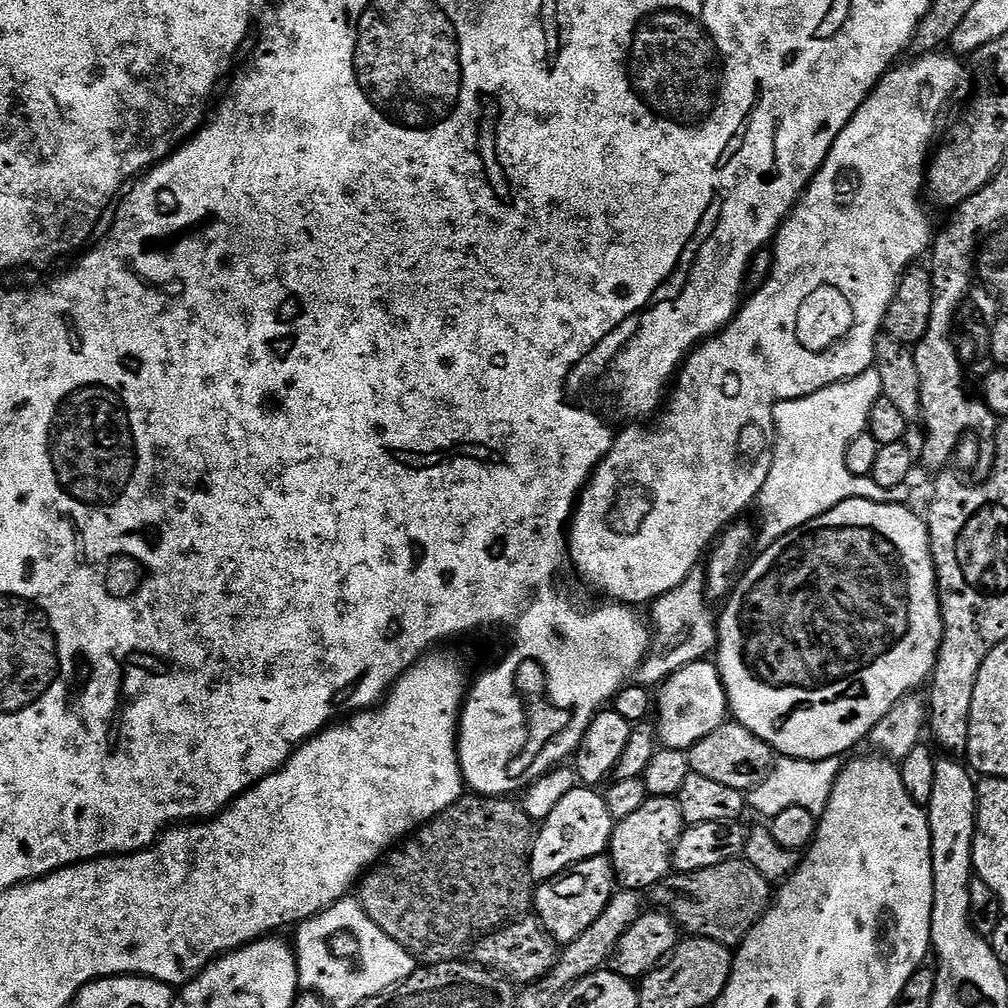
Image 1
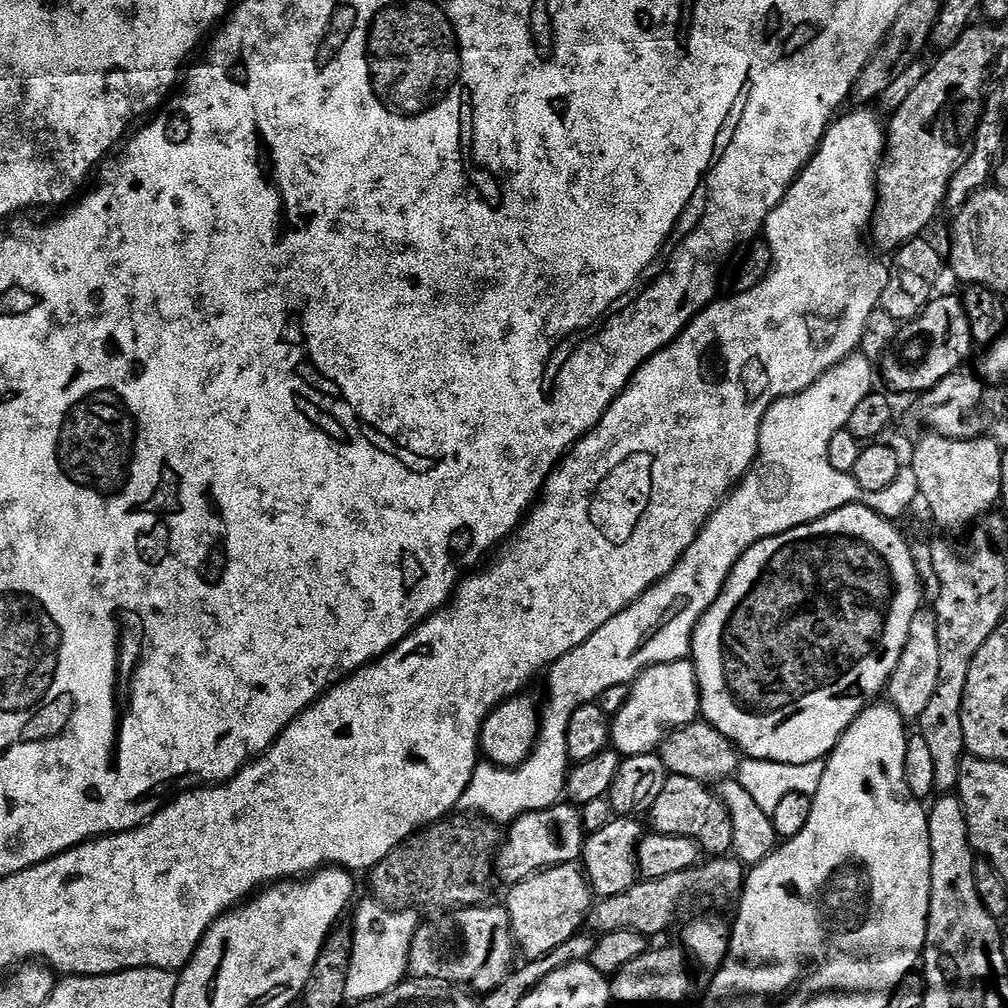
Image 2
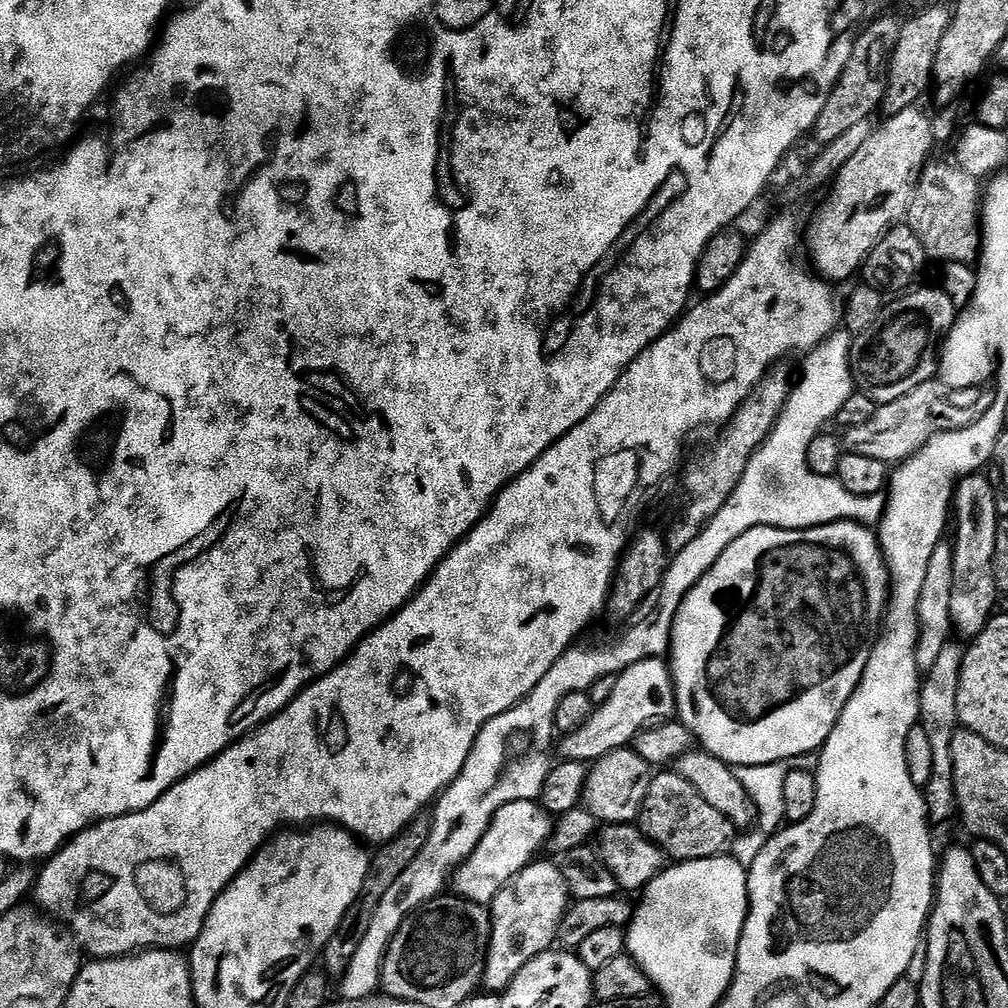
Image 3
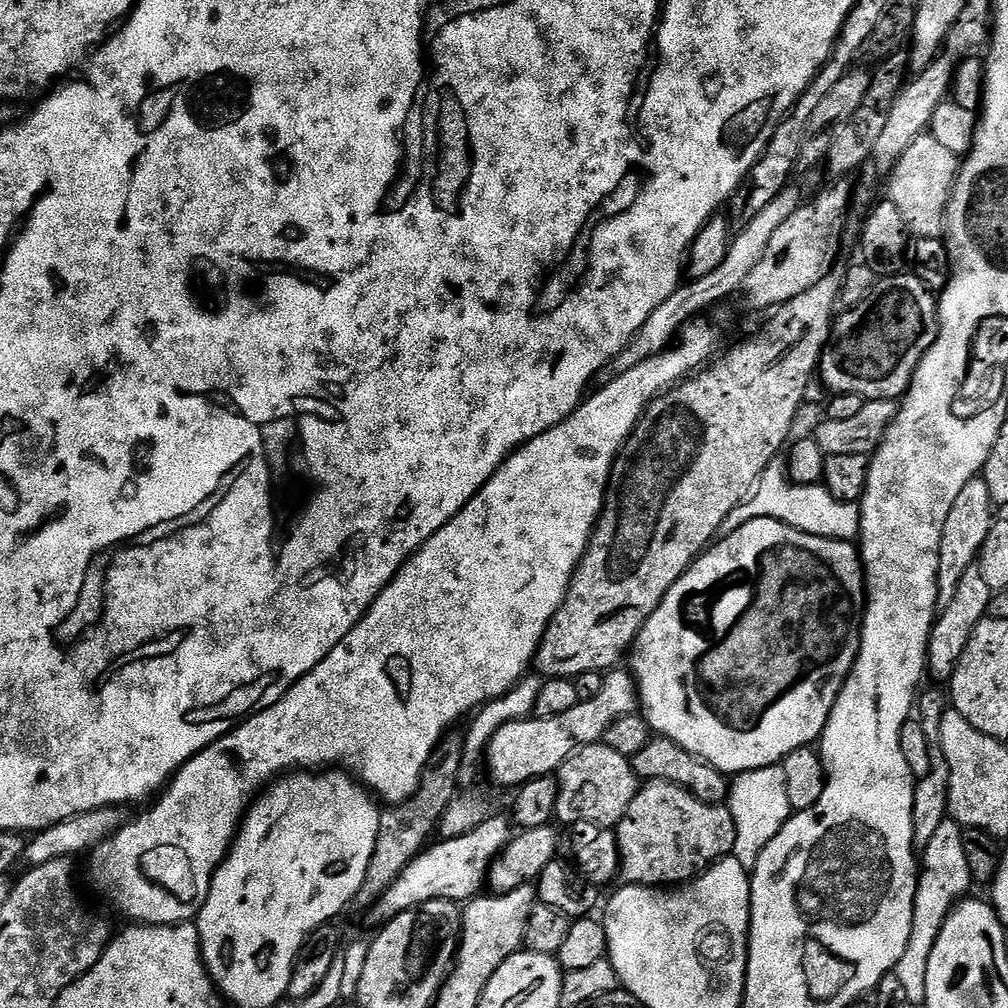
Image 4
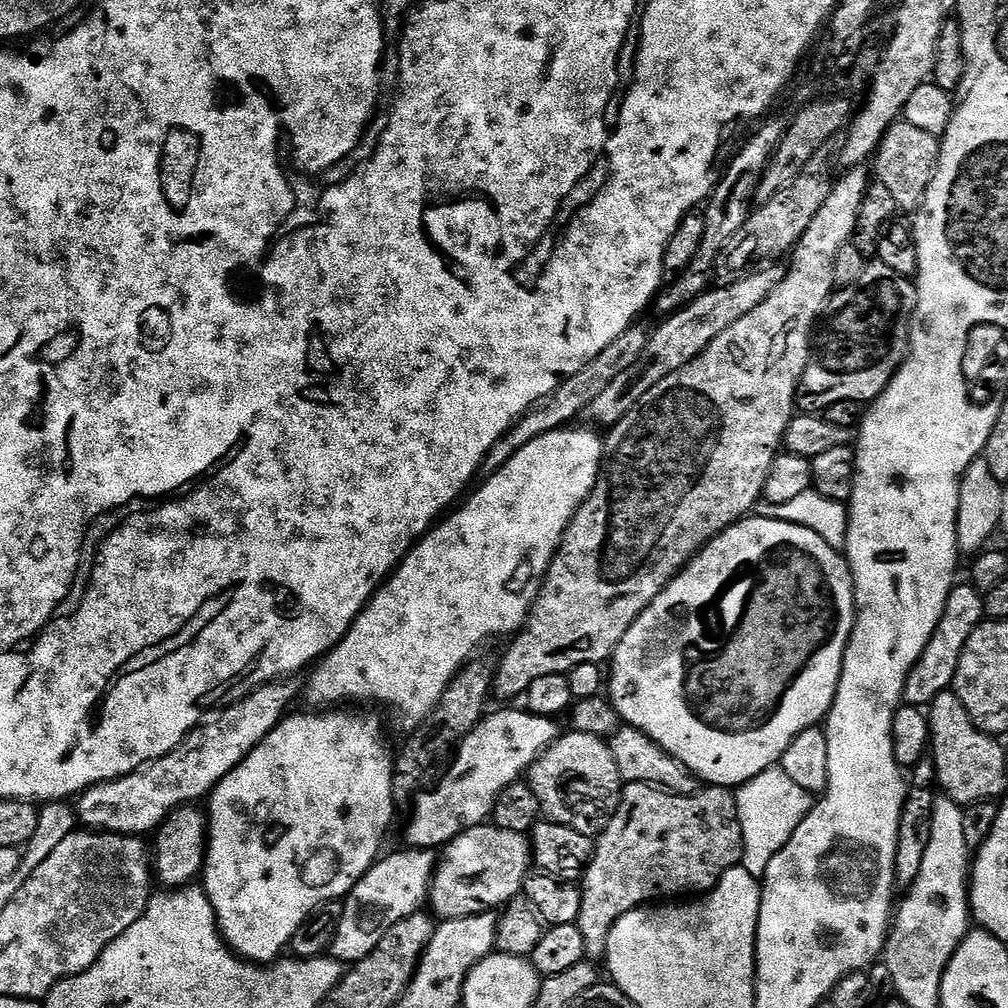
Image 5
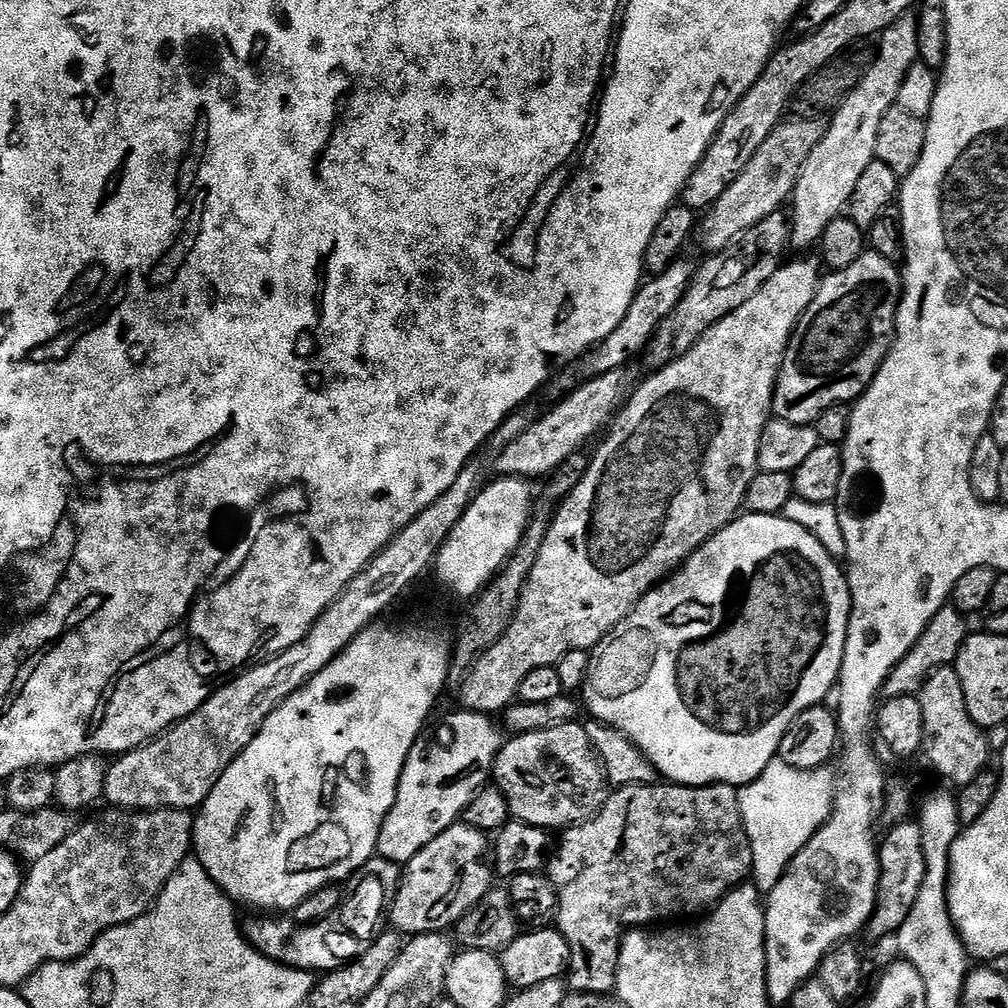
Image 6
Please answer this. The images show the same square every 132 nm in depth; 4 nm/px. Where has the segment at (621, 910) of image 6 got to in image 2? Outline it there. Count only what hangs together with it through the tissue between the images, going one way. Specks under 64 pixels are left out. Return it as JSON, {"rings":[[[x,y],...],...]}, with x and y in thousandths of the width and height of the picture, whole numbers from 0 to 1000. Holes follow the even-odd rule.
{"rings":[[[664,770],[661,780],[657,780],[657,788],[649,792],[646,810],[646,820],[650,824],[690,833],[703,850],[718,851],[726,845],[728,819],[724,815],[724,808],[713,789],[694,774]]]}

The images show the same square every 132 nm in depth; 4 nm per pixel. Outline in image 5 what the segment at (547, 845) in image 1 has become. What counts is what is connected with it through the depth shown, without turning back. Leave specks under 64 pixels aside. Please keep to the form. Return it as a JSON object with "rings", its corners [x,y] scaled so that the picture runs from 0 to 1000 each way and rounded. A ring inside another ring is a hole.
{"rings":[[[405,839],[402,842],[402,845],[389,845],[386,849],[378,848],[363,868],[345,884],[340,894],[339,915],[335,919],[335,927],[331,927],[329,932],[327,948],[330,953],[341,958],[352,958],[356,952],[367,946],[367,942],[371,942],[371,938],[375,938],[375,935],[379,935],[379,931],[385,926],[387,919],[391,919],[391,915],[418,904],[425,890],[425,881],[429,877],[429,867],[433,863],[435,849],[432,844],[423,841]]]}

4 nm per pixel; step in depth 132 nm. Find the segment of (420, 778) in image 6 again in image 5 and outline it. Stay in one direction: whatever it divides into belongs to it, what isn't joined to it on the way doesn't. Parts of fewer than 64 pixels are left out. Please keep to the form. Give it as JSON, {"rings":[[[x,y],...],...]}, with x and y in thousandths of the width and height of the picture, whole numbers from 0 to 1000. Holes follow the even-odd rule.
{"rings":[[[512,700],[497,701],[500,702],[497,706],[485,705],[476,718],[466,724],[464,731],[456,735],[447,751],[448,759],[445,760],[444,767],[438,772],[437,779],[427,783],[426,786],[418,784],[413,787],[407,802],[409,811],[405,813],[404,836],[408,840],[437,843],[454,827],[481,816],[487,811],[494,788],[498,788],[502,780],[513,777],[536,747],[545,742],[552,735],[552,731],[557,729],[558,722],[552,719],[554,717],[549,711],[529,710],[523,704],[508,701]]]}

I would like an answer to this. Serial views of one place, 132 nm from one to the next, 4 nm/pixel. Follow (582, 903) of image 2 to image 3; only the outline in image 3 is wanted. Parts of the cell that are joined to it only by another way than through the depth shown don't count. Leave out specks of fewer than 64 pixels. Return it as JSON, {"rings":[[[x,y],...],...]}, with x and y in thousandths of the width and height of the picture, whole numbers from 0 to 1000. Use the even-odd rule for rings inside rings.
{"rings":[[[540,851],[533,852],[524,857],[508,874],[500,880],[486,898],[487,924],[484,934],[484,947],[480,949],[480,962],[478,965],[478,980],[484,986],[498,986],[506,978],[506,974],[534,946],[545,943],[552,934],[552,923],[563,902],[565,890],[563,880],[551,856],[543,857]]]}

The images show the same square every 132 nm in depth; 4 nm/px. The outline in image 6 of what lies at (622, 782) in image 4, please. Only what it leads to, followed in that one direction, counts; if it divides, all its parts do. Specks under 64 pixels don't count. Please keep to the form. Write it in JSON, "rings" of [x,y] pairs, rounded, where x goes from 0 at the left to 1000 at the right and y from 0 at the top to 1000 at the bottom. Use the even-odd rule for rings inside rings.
{"rings":[[[575,716],[546,720],[544,724],[530,724],[526,728],[511,728],[501,733],[492,759],[488,761],[488,770],[492,781],[502,792],[505,807],[511,813],[541,823],[559,823],[568,817],[578,817],[598,802],[601,793],[599,763],[595,761],[591,745],[587,742],[579,718]]]}

